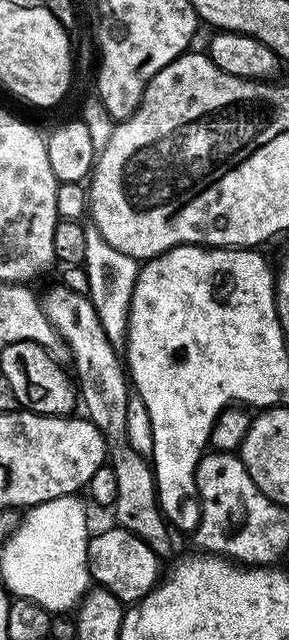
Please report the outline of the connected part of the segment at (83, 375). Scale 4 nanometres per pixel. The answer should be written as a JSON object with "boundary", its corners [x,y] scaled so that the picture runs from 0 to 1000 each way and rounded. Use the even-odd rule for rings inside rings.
{"boundary":[[[197,444],[183,453],[145,459],[145,470],[173,506],[235,539],[246,564],[263,564],[260,589],[270,592],[270,622],[284,630],[284,641],[287,634],[294,641],[287,645],[308,659],[322,659],[356,675],[363,692],[415,691],[381,703],[381,725],[394,731],[394,744],[408,744],[408,781],[394,792],[401,809],[415,814],[405,817],[484,839],[540,866],[578,867],[581,841],[567,836],[574,817],[536,777],[512,773],[509,778],[498,772],[471,772],[457,778],[457,759],[522,761],[533,742],[516,717],[439,692],[436,644],[450,620],[450,594],[419,558],[412,563],[401,556],[405,542],[381,538],[339,500],[339,488],[301,459],[273,459],[228,445]]]}

